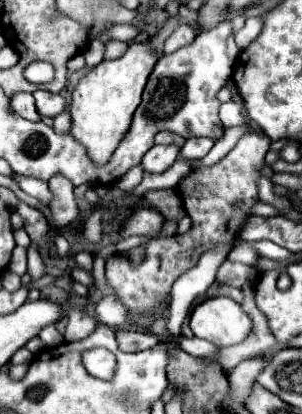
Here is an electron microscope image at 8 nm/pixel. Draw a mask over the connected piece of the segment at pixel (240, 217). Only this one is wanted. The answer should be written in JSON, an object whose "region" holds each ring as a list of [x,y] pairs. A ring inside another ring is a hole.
{"region":[[[249,129],[229,151],[229,155],[223,157],[219,163],[191,171],[187,177],[179,181],[177,191],[183,197],[185,213],[193,219],[193,229],[189,233],[149,241],[145,245],[147,255],[141,265],[133,265],[125,253],[113,255],[107,261],[105,267],[107,283],[115,289],[119,299],[133,315],[151,311],[155,317],[161,317],[159,303],[165,299],[165,293],[171,291],[173,281],[181,277],[185,271],[189,271],[191,267],[195,267],[197,259],[205,251],[209,251],[209,247],[215,247],[217,243],[233,241],[233,237],[237,237],[245,219],[251,215],[253,203],[257,201],[255,183],[261,177],[259,169],[265,165],[263,157],[269,149],[269,143],[271,139],[267,135]]]}

